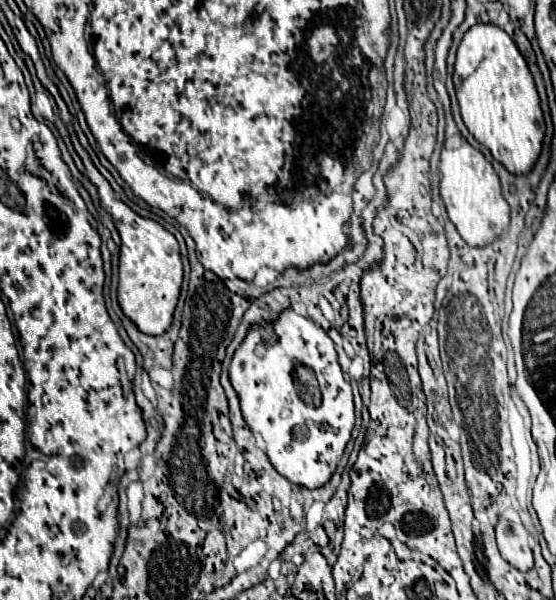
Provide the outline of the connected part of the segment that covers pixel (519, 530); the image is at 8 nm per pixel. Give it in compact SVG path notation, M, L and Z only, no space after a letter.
M499 516L495 534L497 534L499 552L511 566L515 566L521 572L525 572L533 566L533 554L527 544L529 532L523 528L521 522L511 522L511 520Z

